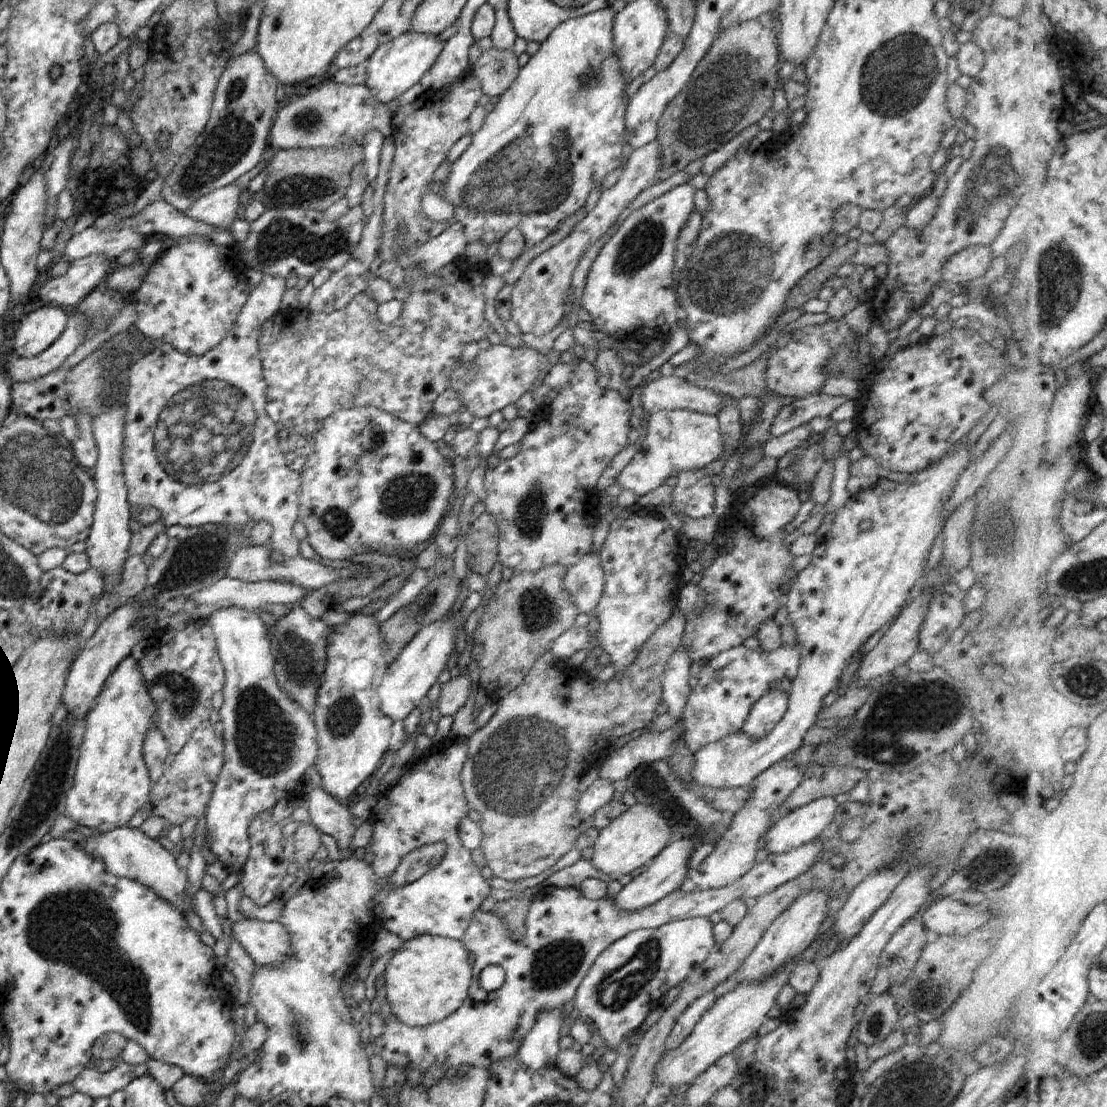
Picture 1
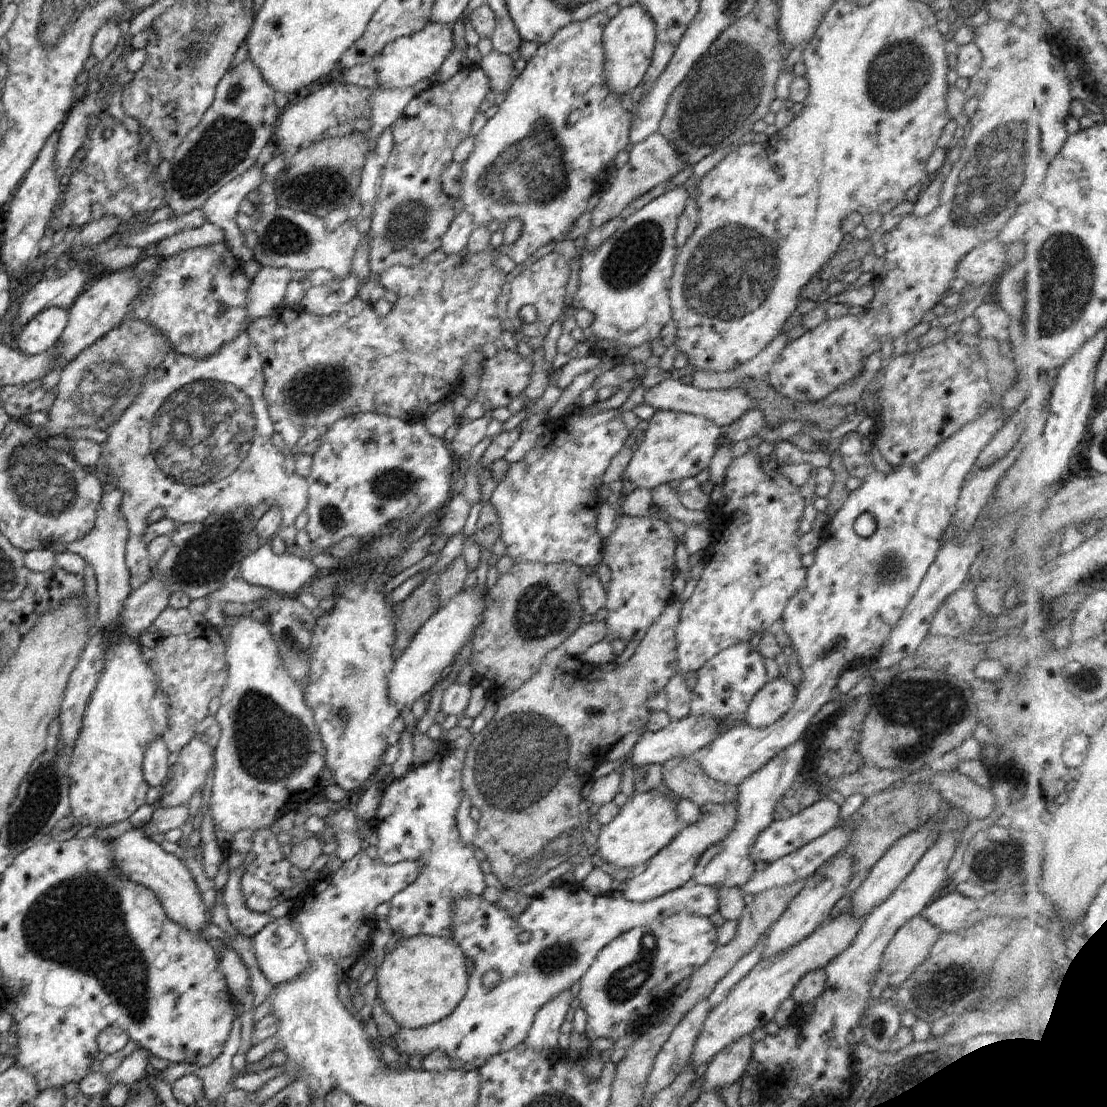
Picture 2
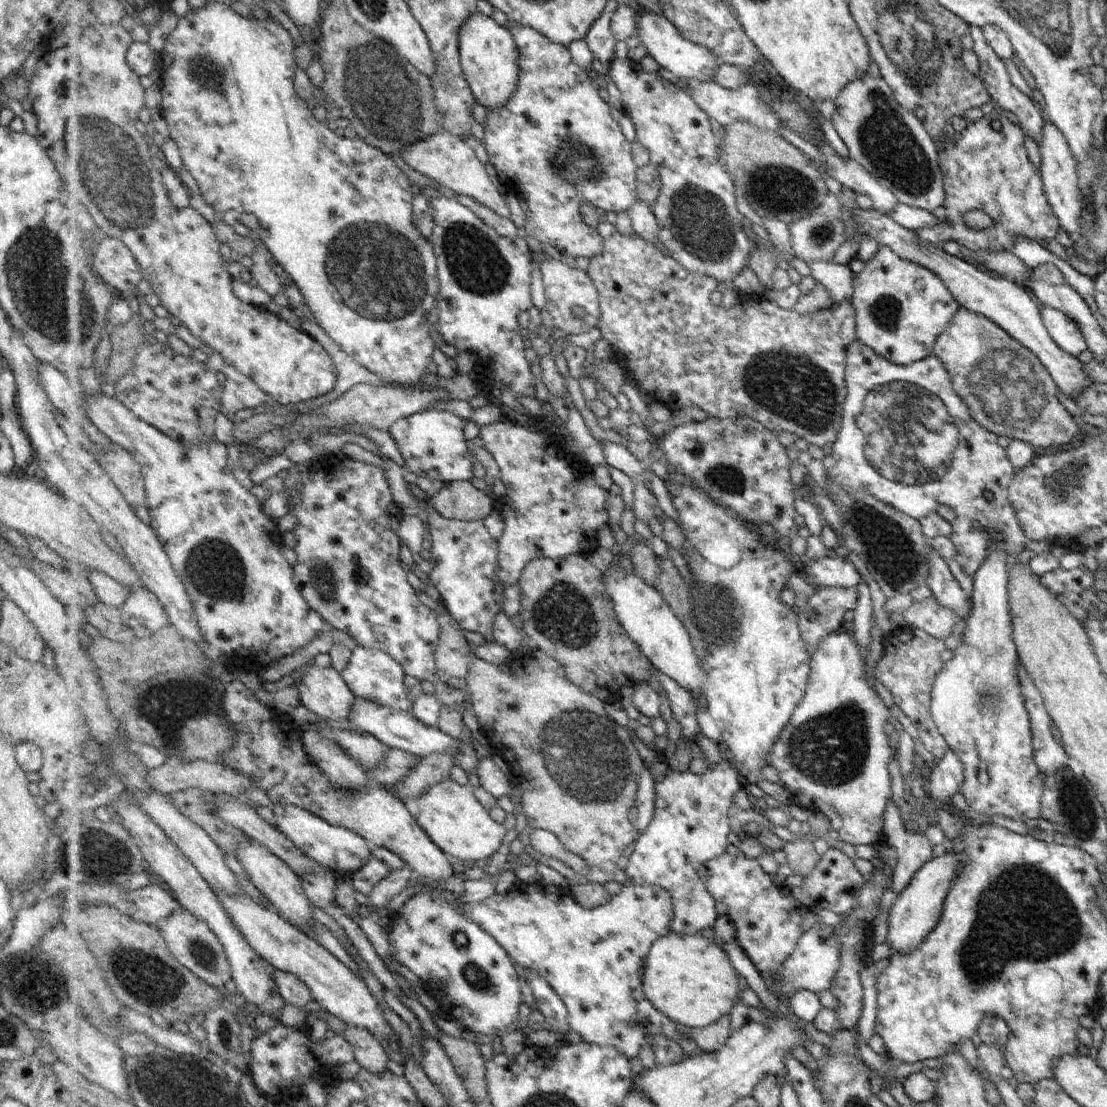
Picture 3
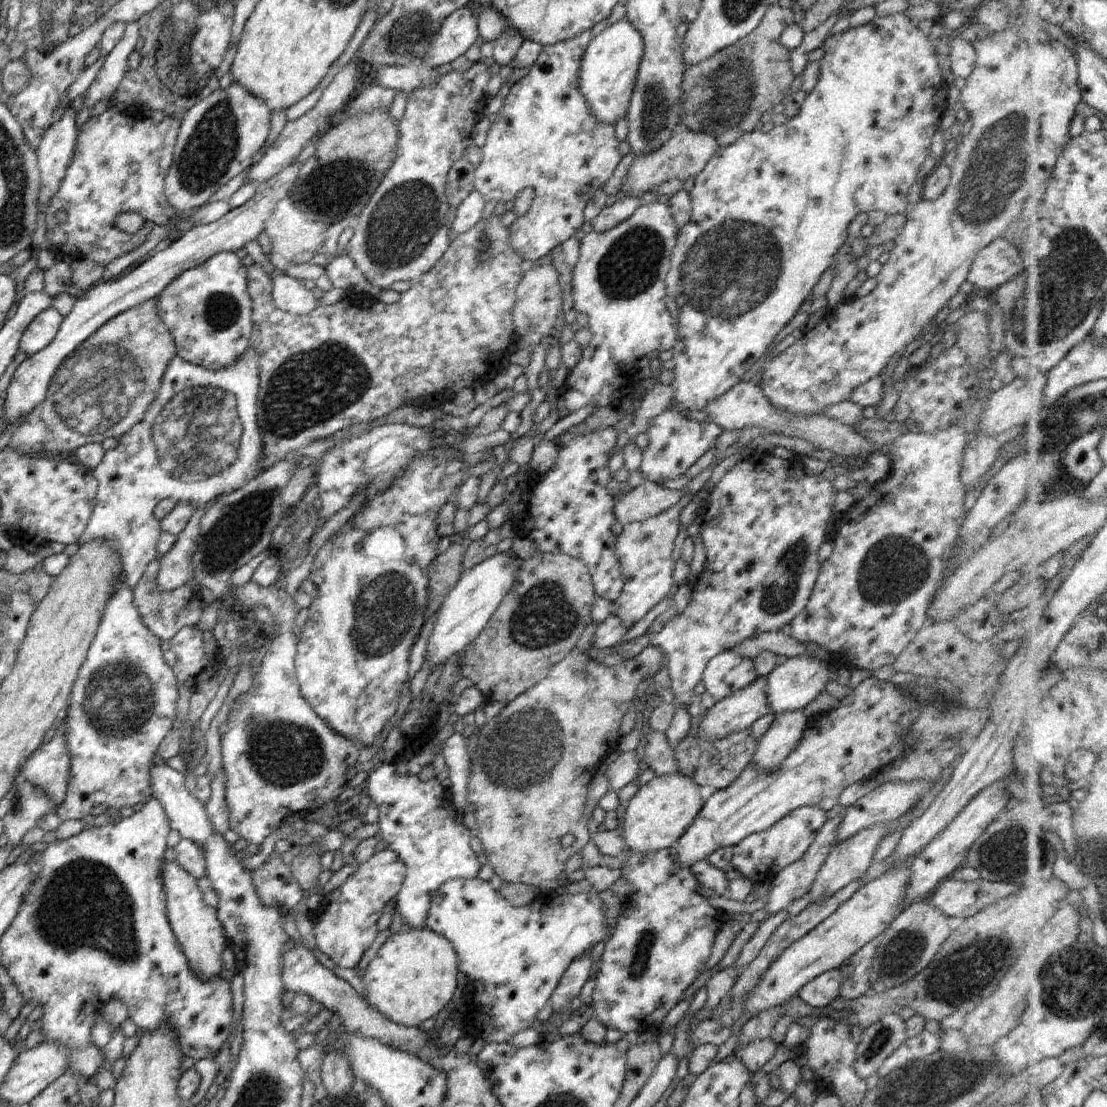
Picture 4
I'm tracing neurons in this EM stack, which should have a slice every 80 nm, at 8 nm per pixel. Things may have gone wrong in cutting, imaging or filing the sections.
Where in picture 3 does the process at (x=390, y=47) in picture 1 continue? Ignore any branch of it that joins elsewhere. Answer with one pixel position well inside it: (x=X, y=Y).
(x=689, y=61)

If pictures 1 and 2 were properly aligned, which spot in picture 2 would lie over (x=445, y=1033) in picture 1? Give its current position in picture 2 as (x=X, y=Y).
(x=445, y=1033)

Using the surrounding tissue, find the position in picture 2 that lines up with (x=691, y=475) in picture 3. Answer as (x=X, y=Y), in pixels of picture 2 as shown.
(x=415, y=475)

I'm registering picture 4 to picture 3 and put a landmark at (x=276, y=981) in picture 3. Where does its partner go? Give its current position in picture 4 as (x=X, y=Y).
(x=830, y=981)

